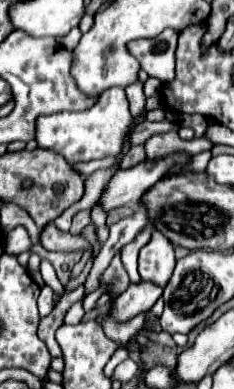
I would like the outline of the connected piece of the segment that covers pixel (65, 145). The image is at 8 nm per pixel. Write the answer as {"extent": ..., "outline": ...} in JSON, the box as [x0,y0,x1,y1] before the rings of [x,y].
{"extent":[36,88,132,164],"outline":[[[108,88],[102,92],[100,102],[84,112],[58,112],[50,116],[42,116],[36,122],[36,142],[40,148],[54,150],[62,154],[70,164],[74,162],[88,162],[104,156],[118,156],[122,150],[122,142],[126,130],[132,122],[128,100],[124,88]]]}

